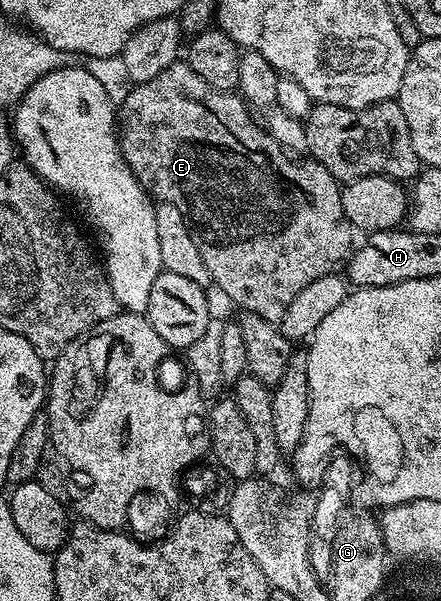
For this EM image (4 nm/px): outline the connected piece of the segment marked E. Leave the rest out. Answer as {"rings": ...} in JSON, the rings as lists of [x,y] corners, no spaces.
{"rings":[[[175,64],[152,80],[137,83],[133,89],[134,91],[123,100],[122,106],[120,102],[120,145],[122,153],[126,156],[126,162],[130,165],[130,171],[134,173],[136,180],[146,189],[151,199],[176,204],[176,208],[180,208],[180,212],[186,217],[190,229],[194,232],[196,244],[204,256],[204,264],[208,264],[211,283],[215,287],[218,285],[236,305],[243,306],[244,311],[259,314],[273,324],[281,323],[288,304],[292,304],[292,300],[296,300],[296,296],[300,296],[300,292],[304,292],[304,288],[308,288],[312,280],[331,273],[335,269],[334,265],[342,257],[345,259],[351,249],[352,227],[350,221],[346,219],[344,194],[338,179],[331,176],[328,168],[324,168],[320,162],[305,160],[306,162],[294,163],[290,159],[293,157],[283,150],[269,129],[261,125],[258,127],[250,119],[251,107],[241,93],[221,90],[208,84],[200,76],[196,76],[196,72],[189,64]]]}

